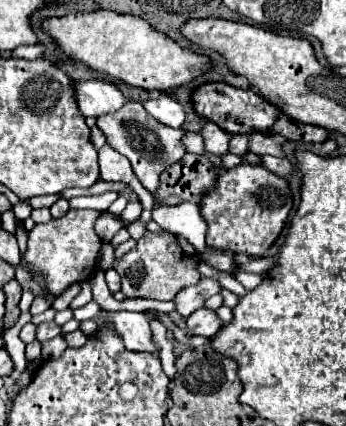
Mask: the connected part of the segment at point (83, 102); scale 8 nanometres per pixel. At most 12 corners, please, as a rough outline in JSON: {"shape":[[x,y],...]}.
{"shape":[[78,81],[84,117],[118,111],[126,97],[106,81]]}

